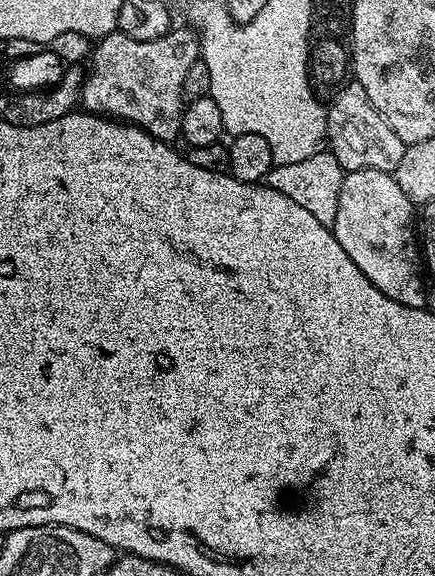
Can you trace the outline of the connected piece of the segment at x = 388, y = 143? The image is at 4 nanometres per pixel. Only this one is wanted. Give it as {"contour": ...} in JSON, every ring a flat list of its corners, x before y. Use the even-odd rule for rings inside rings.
{"contour":[[346,82,335,92,338,93,335,94,334,101,329,101,326,109,326,138,329,151,334,153,343,170,355,172,360,168,394,169,400,158,404,158,408,145,378,112,364,86,357,82]]}

